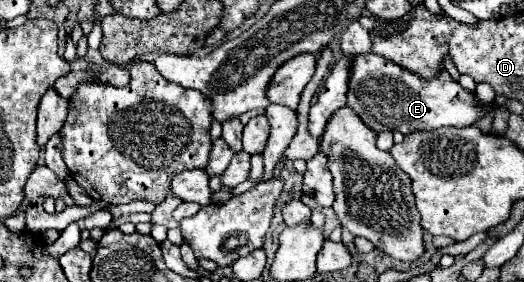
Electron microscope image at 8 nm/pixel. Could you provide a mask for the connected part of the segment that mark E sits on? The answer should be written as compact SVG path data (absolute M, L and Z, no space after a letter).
M374 52L356 54L352 58L352 76L348 78L348 106L368 124L374 132L398 130L412 134L420 130L436 130L444 126L472 126L488 110L480 108L474 94L466 92L458 82L442 72L434 80L422 80L412 72L388 62Z

